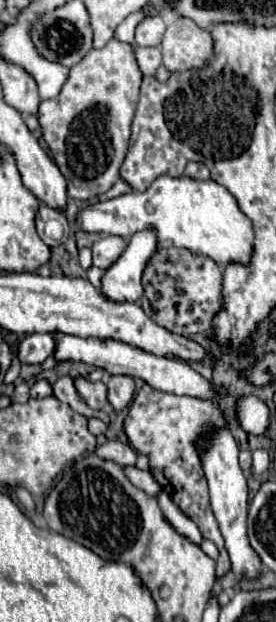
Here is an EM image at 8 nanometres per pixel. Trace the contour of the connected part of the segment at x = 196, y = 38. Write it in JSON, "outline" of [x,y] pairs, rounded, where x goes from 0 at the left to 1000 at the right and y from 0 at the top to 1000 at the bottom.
{"outline":[[[652,26],[609,39],[594,64],[580,71],[594,106],[616,116],[667,116],[732,109],[746,96],[768,90],[768,58],[732,45],[710,45],[696,32],[667,32]]]}

